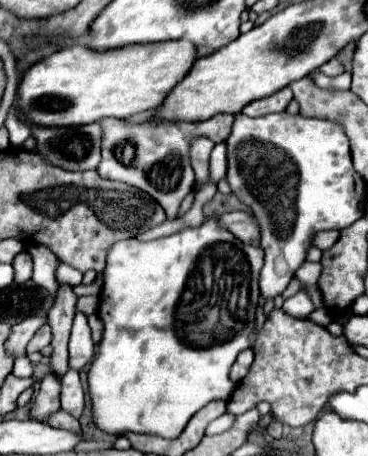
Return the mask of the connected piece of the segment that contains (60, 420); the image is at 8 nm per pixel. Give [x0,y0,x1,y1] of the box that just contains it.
[46,410,82,428]

